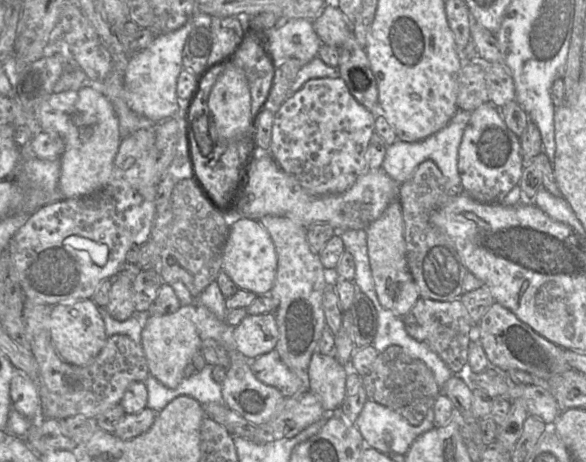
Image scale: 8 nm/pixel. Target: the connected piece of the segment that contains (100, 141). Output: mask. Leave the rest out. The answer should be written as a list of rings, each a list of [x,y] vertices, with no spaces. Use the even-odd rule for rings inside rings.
[[[98,84],[52,93],[38,107],[38,122],[41,131],[56,133],[64,141],[65,148],[60,159],[60,175],[58,189],[63,199],[79,198],[93,195],[100,191],[109,182],[114,159],[122,141],[119,120],[111,102],[97,87]]]

